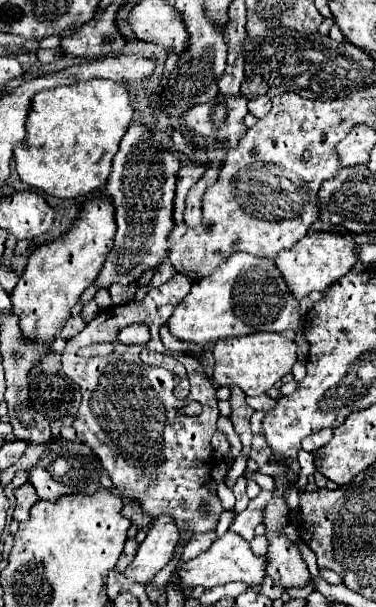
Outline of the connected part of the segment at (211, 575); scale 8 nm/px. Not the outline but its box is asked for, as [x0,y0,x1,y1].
[179,532,269,588]

